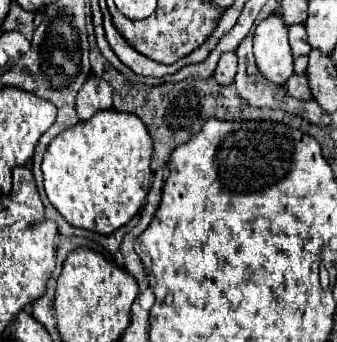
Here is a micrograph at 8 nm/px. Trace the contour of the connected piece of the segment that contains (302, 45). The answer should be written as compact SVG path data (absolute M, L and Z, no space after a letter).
M302 23L298 25L292 25L288 27L290 31L290 47L292 47L292 53L294 57L300 57L300 55L308 55L310 53L310 43L308 43L308 37L306 37L306 27Z

